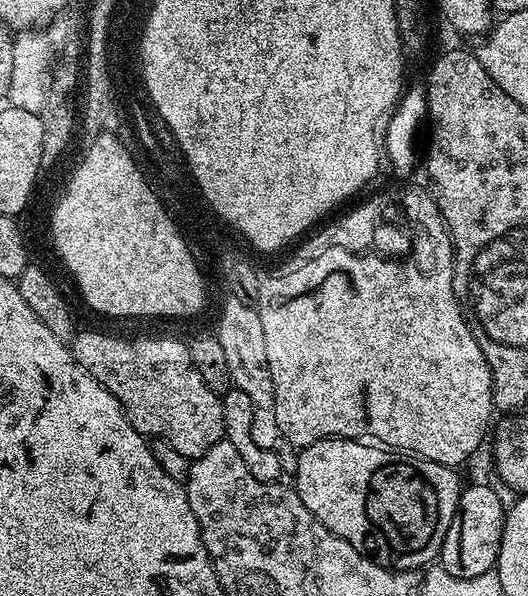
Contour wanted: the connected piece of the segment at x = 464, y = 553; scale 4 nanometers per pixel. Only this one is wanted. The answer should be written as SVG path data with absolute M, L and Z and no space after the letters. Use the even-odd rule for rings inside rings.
M478 482L461 491L452 524L442 541L441 569L457 578L471 578L491 573L498 565L498 553L508 510L502 498L490 486Z

